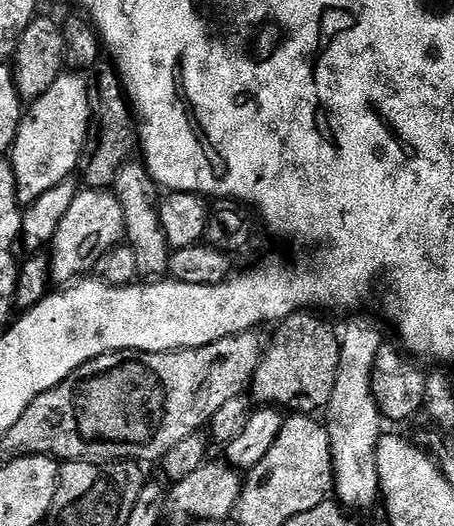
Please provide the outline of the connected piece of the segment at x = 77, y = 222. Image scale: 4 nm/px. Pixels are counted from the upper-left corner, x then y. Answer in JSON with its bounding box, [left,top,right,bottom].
[47,188,124,287]

